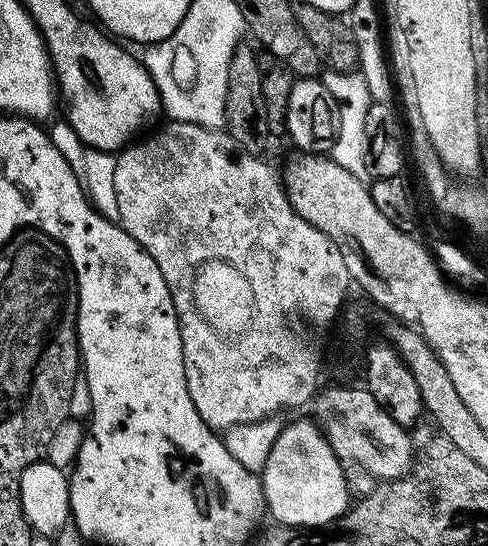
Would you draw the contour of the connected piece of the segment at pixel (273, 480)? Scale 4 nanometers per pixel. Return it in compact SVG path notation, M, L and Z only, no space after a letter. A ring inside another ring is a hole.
M307 419L288 422L277 441L273 441L269 461L261 472L263 497L266 510L276 524L319 529L334 523L348 510L349 492L344 464L333 453L318 423Z

